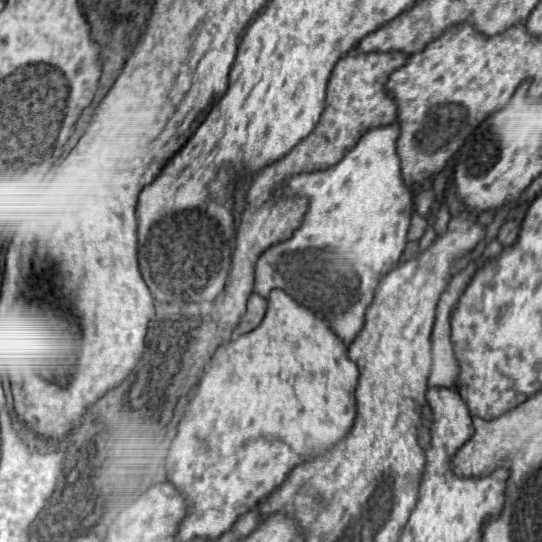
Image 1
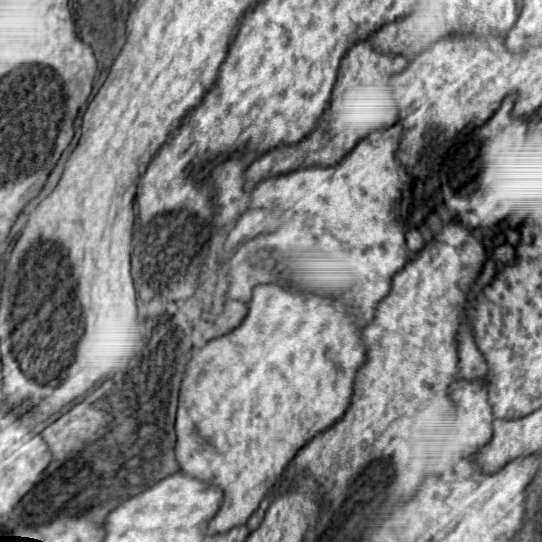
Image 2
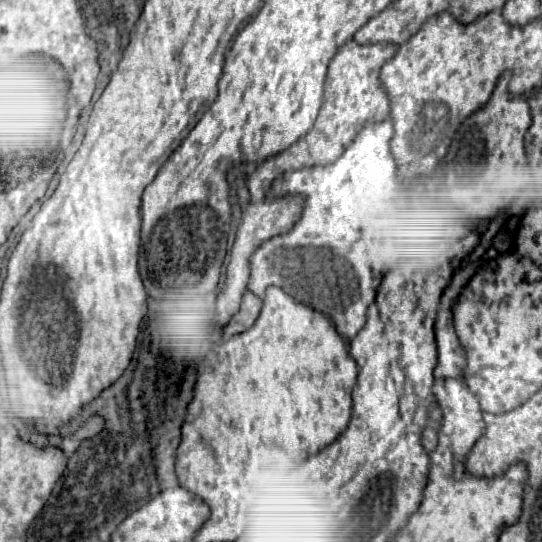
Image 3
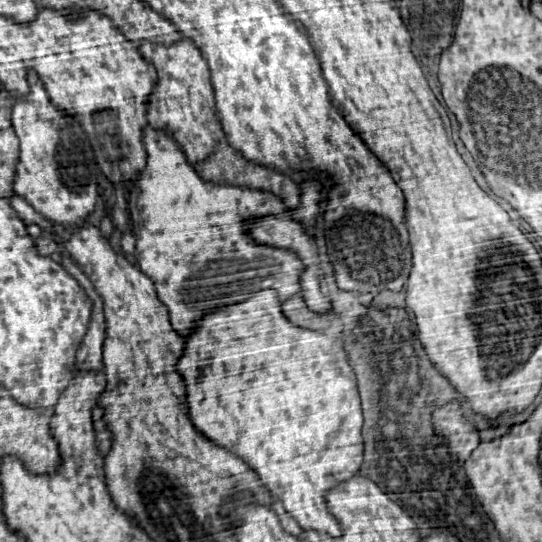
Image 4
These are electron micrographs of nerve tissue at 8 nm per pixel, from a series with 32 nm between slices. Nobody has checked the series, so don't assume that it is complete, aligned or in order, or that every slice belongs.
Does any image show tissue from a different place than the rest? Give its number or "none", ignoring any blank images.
none

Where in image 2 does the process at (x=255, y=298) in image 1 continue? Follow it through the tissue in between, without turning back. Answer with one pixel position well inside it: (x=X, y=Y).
(x=211, y=325)

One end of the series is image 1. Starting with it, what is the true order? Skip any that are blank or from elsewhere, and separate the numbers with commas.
1, 3, 4, 2

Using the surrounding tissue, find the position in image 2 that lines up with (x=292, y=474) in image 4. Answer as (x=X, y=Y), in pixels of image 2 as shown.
(x=251, y=472)

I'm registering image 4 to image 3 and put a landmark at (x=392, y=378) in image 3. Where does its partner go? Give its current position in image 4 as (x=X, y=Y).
(x=145, y=376)

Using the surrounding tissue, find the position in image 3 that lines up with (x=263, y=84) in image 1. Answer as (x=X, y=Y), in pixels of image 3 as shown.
(x=256, y=89)

